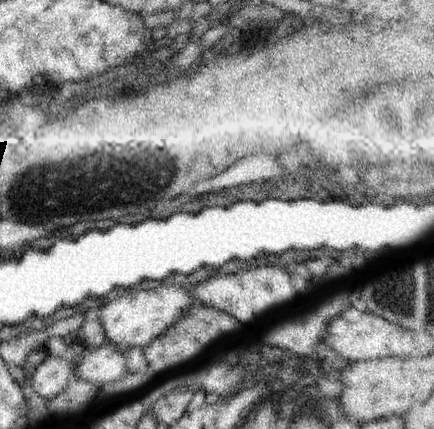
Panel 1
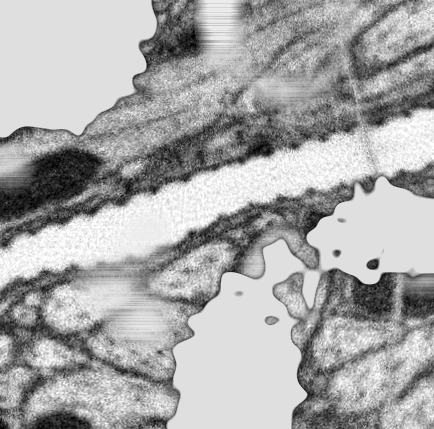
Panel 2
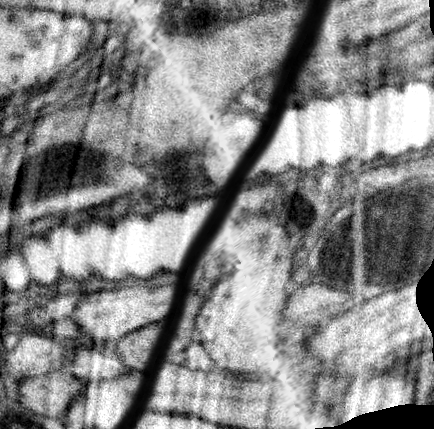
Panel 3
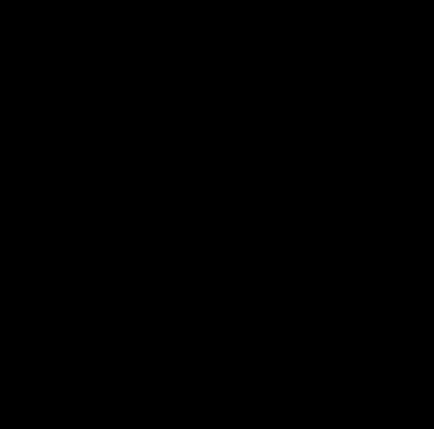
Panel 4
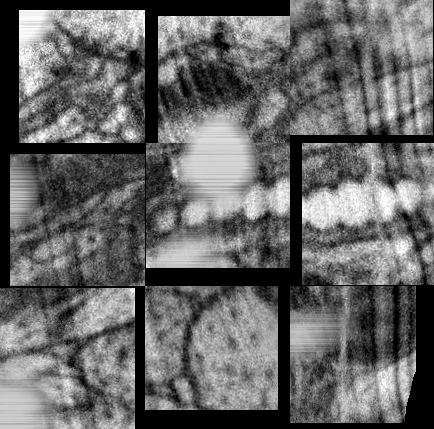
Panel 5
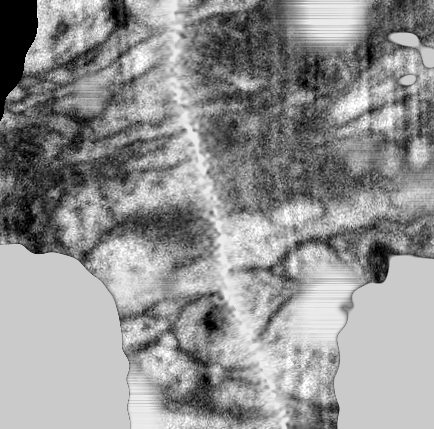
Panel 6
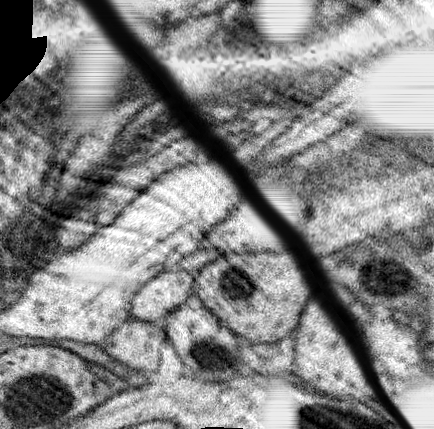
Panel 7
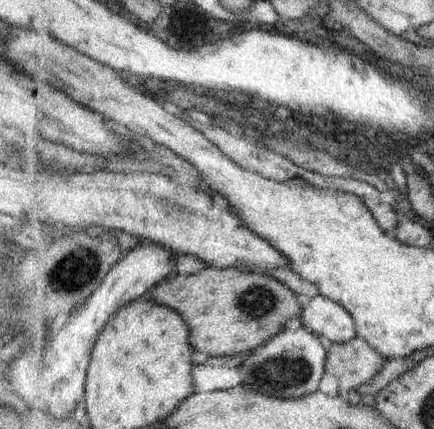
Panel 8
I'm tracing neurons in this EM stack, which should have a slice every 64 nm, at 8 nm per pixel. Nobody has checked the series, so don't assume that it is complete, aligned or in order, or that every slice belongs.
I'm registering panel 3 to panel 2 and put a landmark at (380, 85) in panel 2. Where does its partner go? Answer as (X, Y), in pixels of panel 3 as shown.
(374, 51)

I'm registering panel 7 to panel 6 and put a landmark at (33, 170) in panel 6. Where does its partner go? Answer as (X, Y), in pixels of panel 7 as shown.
(54, 153)

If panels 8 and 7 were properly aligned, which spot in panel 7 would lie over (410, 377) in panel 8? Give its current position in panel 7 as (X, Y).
(86, 364)

